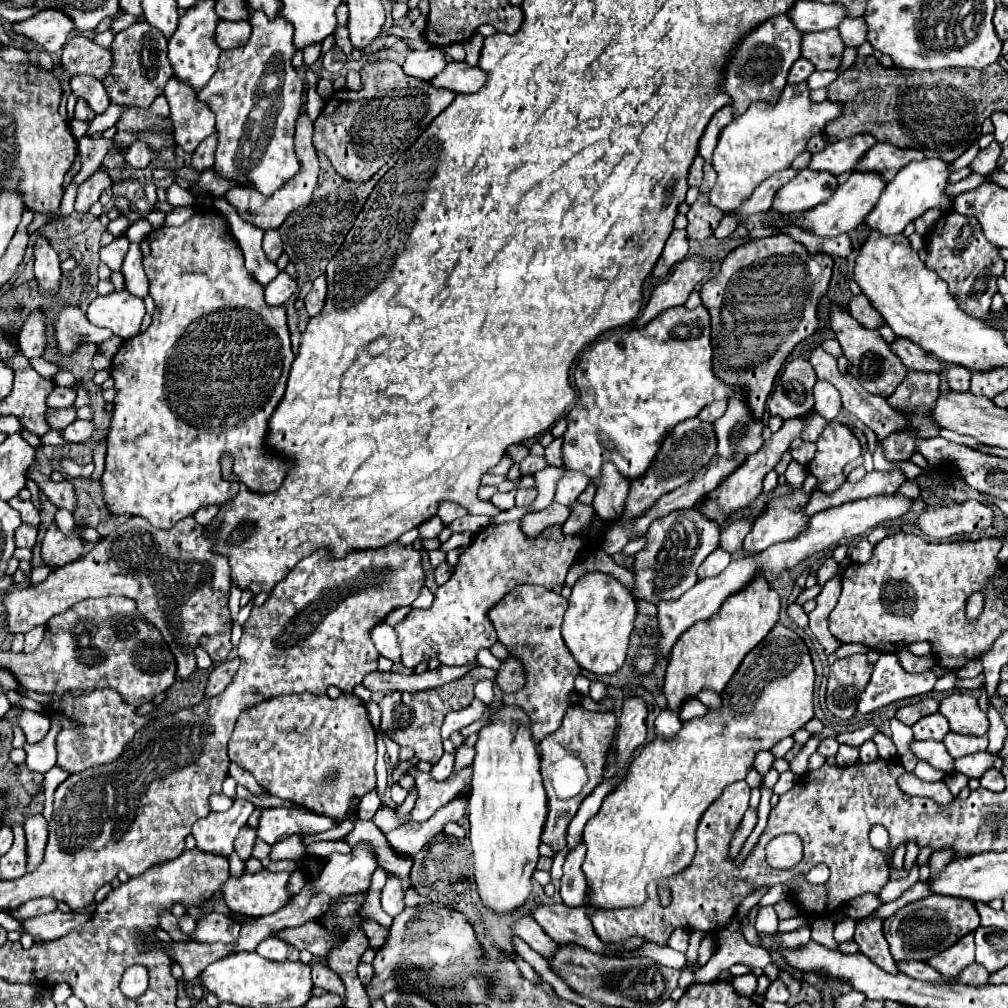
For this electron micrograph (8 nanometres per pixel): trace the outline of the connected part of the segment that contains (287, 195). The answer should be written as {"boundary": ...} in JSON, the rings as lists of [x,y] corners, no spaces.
{"boundary":[[[300,115],[298,127],[296,127],[296,151],[298,151],[298,159],[302,159],[302,171],[298,175],[294,175],[294,179],[290,179],[290,183],[286,183],[286,187],[282,187],[282,191],[276,191],[270,199],[266,199],[264,195],[258,195],[258,191],[242,191],[242,187],[232,187],[224,195],[224,199],[238,211],[240,219],[252,223],[254,227],[258,227],[262,231],[278,229],[294,209],[298,209],[310,201],[310,195],[312,195],[312,191],[316,187],[316,179],[318,179],[318,159],[316,159],[316,149],[312,145],[312,133],[314,133],[314,123],[308,119],[308,115]]]}

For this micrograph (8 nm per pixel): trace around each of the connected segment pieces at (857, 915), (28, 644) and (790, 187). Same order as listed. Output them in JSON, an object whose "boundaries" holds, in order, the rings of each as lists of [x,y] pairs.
{"boundaries":[[[[866,893],[866,895],[860,895],[852,901],[848,901],[846,915],[852,917],[854,921],[860,921],[860,919],[872,915],[872,911],[876,911],[880,905],[882,905],[882,901],[876,893]]],[[[38,626],[25,634],[23,653],[31,653],[41,643],[44,636],[45,626]]],[[[798,171],[798,175],[778,189],[772,201],[772,209],[778,213],[796,213],[796,211],[808,211],[826,199],[836,189],[836,177],[830,173],[820,171]]]]}

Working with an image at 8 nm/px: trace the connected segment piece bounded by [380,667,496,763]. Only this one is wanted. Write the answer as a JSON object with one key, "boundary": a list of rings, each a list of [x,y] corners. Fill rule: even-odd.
{"boundary":[[[478,667],[478,669],[470,671],[468,675],[464,675],[462,679],[458,679],[456,683],[448,683],[446,687],[434,689],[434,691],[420,691],[420,693],[400,693],[400,691],[396,691],[396,693],[392,693],[392,695],[388,695],[380,701],[380,709],[382,709],[382,725],[380,727],[400,747],[412,747],[416,751],[416,759],[438,763],[438,759],[444,753],[440,727],[442,727],[442,721],[444,721],[446,713],[460,711],[460,709],[468,707],[474,699],[476,681],[494,679],[494,677],[496,677],[494,669]]]}

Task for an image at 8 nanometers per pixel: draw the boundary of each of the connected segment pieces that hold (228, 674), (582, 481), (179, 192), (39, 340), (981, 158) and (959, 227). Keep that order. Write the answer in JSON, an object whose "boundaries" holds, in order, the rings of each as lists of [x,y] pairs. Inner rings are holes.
{"boundaries":[[[[232,659],[232,661],[224,661],[220,663],[212,673],[210,673],[210,679],[206,683],[206,691],[204,691],[204,697],[214,697],[214,695],[220,695],[226,685],[232,681],[234,673],[238,671],[238,665],[240,665],[240,659]]],[[[566,469],[564,475],[558,481],[558,489],[556,489],[556,501],[562,505],[570,505],[572,501],[578,499],[578,495],[586,489],[586,485],[590,483],[590,477],[580,473],[580,471],[570,471]]],[[[172,183],[172,187],[166,191],[166,201],[174,207],[178,207],[178,205],[184,205],[184,207],[186,205],[196,205],[196,201],[194,201],[194,197],[190,197],[188,189],[182,189],[178,183]]],[[[34,311],[34,313],[26,319],[26,323],[24,323],[24,327],[22,327],[20,335],[18,335],[18,349],[20,349],[20,353],[22,353],[26,359],[42,357],[42,355],[44,355],[44,345],[46,345],[46,343],[44,343],[44,341],[46,341],[44,331],[46,331],[44,315],[42,315],[40,311]]],[[[992,141],[992,145],[984,151],[980,151],[976,155],[976,159],[970,163],[970,169],[972,173],[980,173],[980,175],[988,175],[990,171],[996,169],[996,161],[998,161],[998,155],[1000,155],[1000,145]]],[[[954,209],[946,211],[926,235],[926,253],[928,257],[924,265],[928,269],[936,271],[950,289],[964,289],[962,295],[956,295],[958,305],[972,307],[970,315],[986,321],[992,297],[998,293],[996,281],[1004,275],[1006,261],[1000,257],[1000,249],[982,235],[978,219],[954,213]]]]}

